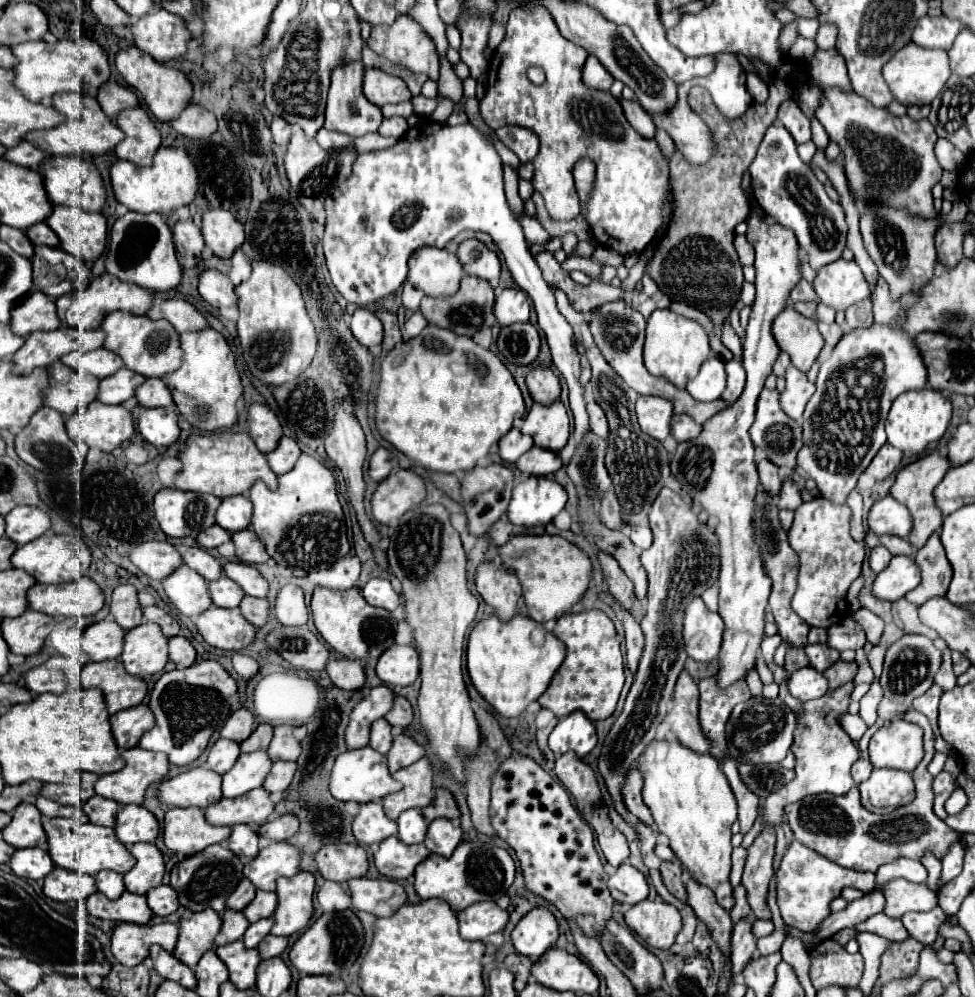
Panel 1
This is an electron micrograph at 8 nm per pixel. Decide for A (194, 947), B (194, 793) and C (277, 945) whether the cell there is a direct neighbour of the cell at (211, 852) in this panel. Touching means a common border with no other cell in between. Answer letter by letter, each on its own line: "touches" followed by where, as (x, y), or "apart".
A: touches (206, 908)
B: apart
C: apart

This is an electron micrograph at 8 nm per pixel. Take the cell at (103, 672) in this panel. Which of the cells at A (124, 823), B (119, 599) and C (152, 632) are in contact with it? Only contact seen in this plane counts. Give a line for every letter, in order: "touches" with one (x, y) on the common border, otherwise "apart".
A: apart
B: apart
C: touches (128, 672)

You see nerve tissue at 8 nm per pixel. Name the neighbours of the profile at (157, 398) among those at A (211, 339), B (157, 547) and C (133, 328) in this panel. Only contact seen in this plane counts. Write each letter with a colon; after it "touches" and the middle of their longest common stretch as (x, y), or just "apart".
A: touches (168, 389)
B: apart
C: touches (153, 377)

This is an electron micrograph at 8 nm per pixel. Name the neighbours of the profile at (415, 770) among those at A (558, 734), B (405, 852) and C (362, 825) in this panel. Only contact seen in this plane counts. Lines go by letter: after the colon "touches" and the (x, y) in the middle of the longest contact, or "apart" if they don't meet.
A: apart
B: apart
C: touches (385, 813)

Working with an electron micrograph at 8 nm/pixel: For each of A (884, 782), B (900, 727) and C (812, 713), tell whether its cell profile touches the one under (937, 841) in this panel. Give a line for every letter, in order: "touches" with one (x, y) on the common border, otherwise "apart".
A: touches (878, 812)
B: touches (922, 740)
C: touches (816, 794)

